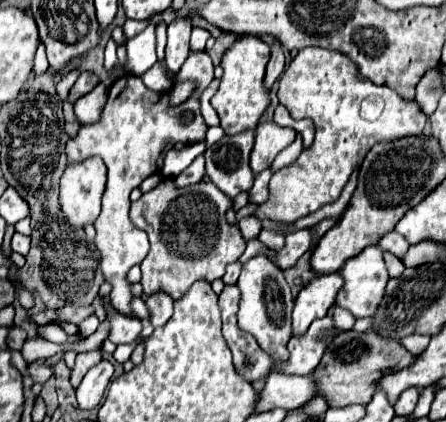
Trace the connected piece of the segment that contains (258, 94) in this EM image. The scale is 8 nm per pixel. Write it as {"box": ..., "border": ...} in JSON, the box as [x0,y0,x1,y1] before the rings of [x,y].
{"box":[211,35,271,135],"border":[[[239,35],[235,43],[223,53],[221,57],[223,77],[221,77],[219,91],[211,99],[211,105],[215,107],[221,119],[221,127],[225,129],[227,135],[235,135],[245,129],[255,129],[259,117],[267,109],[269,91],[263,87],[263,77],[265,77],[265,65],[269,61],[269,51],[271,47],[261,37]]]}

